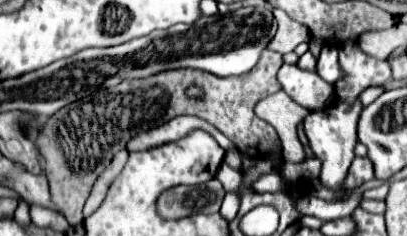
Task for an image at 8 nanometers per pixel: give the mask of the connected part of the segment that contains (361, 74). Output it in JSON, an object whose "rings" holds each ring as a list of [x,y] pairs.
{"rings":[[[357,45],[343,47],[339,51],[339,65],[341,65],[341,71],[345,73],[345,77],[341,77],[341,81],[333,83],[335,103],[327,105],[327,109],[311,111],[305,119],[305,133],[309,139],[309,147],[311,147],[313,155],[321,161],[321,177],[319,179],[325,187],[329,187],[333,191],[341,191],[339,185],[343,183],[347,169],[355,157],[353,149],[357,145],[357,119],[363,109],[359,103],[359,95],[367,87],[383,85],[391,79],[389,63],[365,55]]]}

